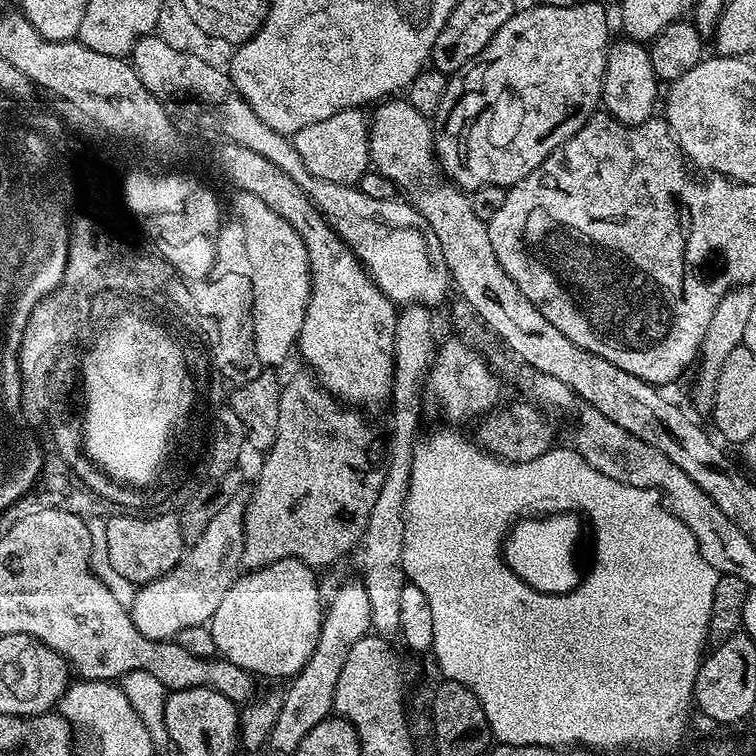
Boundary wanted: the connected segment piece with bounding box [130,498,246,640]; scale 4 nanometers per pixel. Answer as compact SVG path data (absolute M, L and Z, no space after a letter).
M235 498L212 522L206 532L185 551L184 557L171 568L165 576L151 580L148 584L139 585L130 600L130 611L134 626L142 635L151 640L175 640L176 635L190 626L207 625L214 610L226 598L226 590L242 575L244 558L244 514L246 504L243 499Z

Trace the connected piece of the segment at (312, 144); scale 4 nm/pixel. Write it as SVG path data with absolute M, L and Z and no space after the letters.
M347 108L344 112L334 114L314 126L302 126L296 135L291 137L298 158L318 178L335 184L359 185L360 179L370 171L368 158L368 129L370 120L359 108Z

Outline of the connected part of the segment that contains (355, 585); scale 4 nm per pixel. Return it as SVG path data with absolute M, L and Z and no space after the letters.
M359 579L344 584L332 596L332 602L323 609L320 637L314 646L310 662L291 679L291 684L281 697L279 716L275 720L269 736L269 745L276 751L291 755L306 736L334 710L334 693L337 690L342 666L358 638L373 631L371 622L370 600L363 583Z

